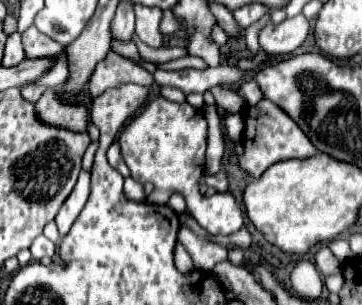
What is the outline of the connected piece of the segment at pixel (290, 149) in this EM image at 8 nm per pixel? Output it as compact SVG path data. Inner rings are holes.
M262 100L258 106L250 106L246 112L246 130L244 130L244 140L246 142L246 152L244 156L240 156L240 168L246 170L252 178L260 178L260 174L280 162L280 160L288 160L288 158L310 158L314 156L318 150L312 146L312 142L308 140L308 136L302 132L302 128L276 104L272 104L270 100Z

